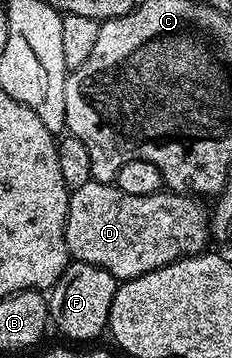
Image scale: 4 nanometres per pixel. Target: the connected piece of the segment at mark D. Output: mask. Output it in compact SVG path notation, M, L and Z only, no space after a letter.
M92 179L85 187L70 190L67 199L65 243L74 260L105 267L122 283L165 267L183 257L194 257L204 252L209 242L209 209L198 196L178 191L160 191L153 195L125 195L114 183Z

